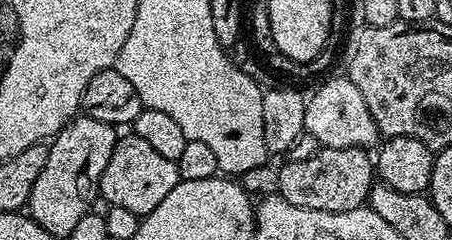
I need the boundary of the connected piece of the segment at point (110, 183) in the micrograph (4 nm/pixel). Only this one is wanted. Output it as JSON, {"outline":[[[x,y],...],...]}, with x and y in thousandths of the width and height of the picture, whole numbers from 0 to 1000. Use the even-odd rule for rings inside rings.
{"outline":[[[279,563],[261,583],[246,667],[237,675],[219,804],[226,825],[235,821],[241,854],[281,863],[281,879],[319,896],[343,879],[343,863],[352,863],[352,846],[361,846],[361,825],[376,804],[378,779],[387,779],[398,750],[389,671],[361,663],[361,646],[345,638],[316,579]]]}

